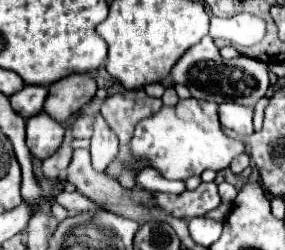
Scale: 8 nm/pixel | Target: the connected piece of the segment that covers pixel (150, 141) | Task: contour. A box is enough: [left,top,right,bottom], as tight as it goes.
[130,98,244,180]

